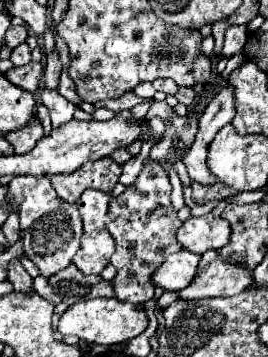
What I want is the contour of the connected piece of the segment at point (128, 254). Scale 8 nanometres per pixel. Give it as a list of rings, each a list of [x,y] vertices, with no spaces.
[[[148,162],[142,168],[136,182],[132,186],[128,186],[120,196],[110,200],[106,228],[116,242],[116,252],[110,260],[116,266],[116,276],[112,280],[112,286],[114,286],[116,298],[122,300],[122,302],[140,304],[140,302],[150,300],[154,296],[154,284],[150,282],[150,274],[164,262],[164,258],[168,258],[168,254],[174,254],[176,250],[182,250],[182,246],[176,242],[176,230],[182,226],[182,222],[180,222],[180,218],[176,216],[176,210],[170,204],[170,190],[172,190],[172,186],[170,186],[168,174],[160,166],[160,162]]]

